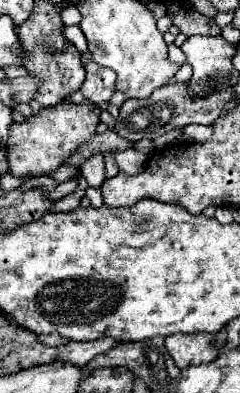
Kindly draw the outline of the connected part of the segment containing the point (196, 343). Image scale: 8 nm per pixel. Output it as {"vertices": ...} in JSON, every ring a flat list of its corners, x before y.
{"vertices":[[174,334,165,338,165,348,169,350,169,354,173,356,175,364,179,368,185,368,189,364,203,364,215,356,209,354,217,354,219,348,213,346,213,336,211,334]]}

